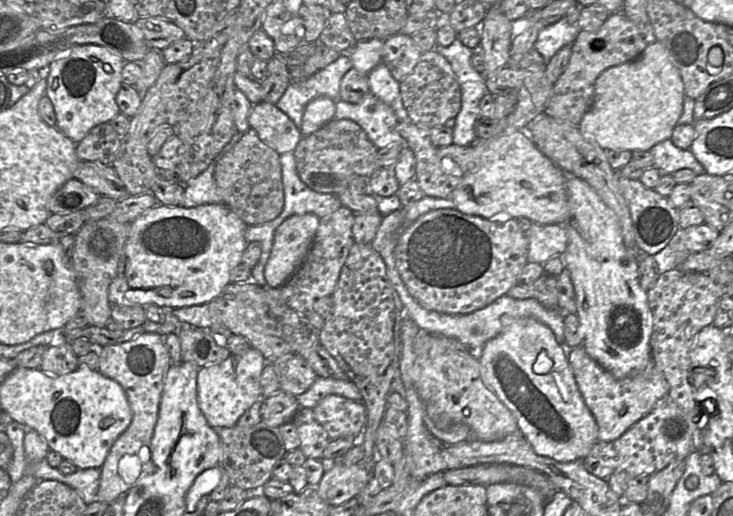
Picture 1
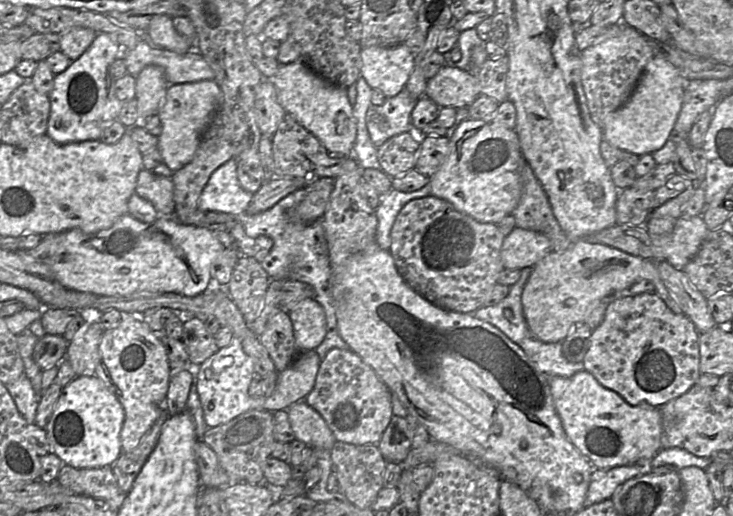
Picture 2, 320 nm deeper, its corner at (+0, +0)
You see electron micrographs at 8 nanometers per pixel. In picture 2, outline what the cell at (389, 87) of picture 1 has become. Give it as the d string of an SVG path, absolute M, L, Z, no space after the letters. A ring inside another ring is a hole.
M404 87L396 96L386 98L382 105L371 104L366 118L372 138L375 141L387 141L404 132L415 132L411 123L411 111L416 101ZM375 113L383 116L385 123L374 123L371 116Z

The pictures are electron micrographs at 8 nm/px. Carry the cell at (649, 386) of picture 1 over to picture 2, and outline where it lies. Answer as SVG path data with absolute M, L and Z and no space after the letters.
M654 292L624 296L607 306L602 323L592 331L582 363L601 385L618 393L628 404L635 406L647 402L661 407L697 384L701 375L699 337L693 322L683 313L672 312Z

